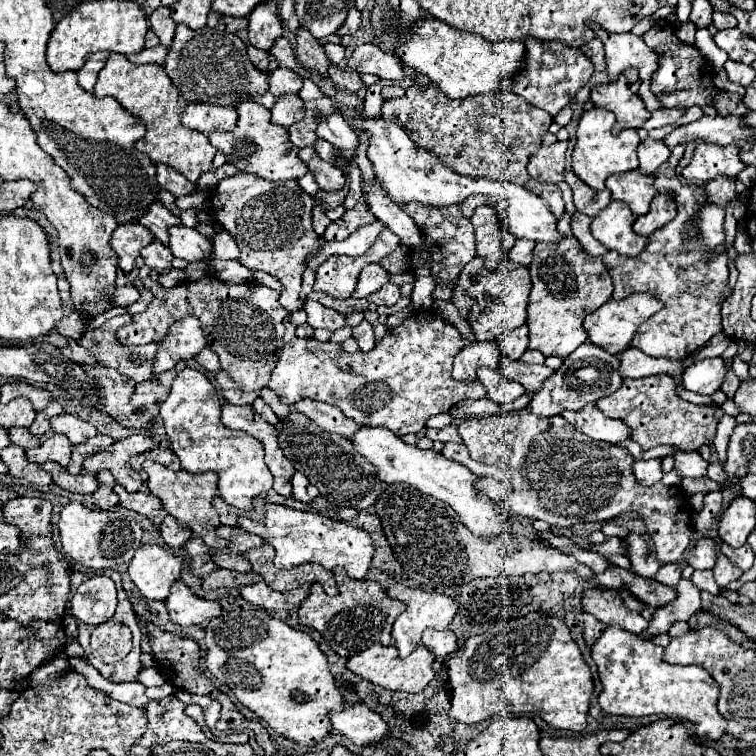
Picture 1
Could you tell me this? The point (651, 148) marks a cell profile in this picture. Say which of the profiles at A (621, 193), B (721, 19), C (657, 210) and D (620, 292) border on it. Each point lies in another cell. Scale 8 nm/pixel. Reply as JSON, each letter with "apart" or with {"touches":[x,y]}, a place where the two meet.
{"A":{"touches":[644,172]},"B":"apart","C":"apart","D":{"touches":[663,164]}}

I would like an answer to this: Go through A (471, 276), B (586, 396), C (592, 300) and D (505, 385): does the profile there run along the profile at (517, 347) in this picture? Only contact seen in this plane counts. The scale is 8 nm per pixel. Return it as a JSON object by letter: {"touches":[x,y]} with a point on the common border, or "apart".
{"A":{"touches":[510,330]},"B":"apart","C":{"touches":[528,334]},"D":"apart"}

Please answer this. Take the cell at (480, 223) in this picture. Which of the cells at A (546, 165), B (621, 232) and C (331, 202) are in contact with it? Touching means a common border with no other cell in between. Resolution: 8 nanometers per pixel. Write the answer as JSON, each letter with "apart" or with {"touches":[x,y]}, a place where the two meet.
{"A":"apart","B":"apart","C":"apart"}

